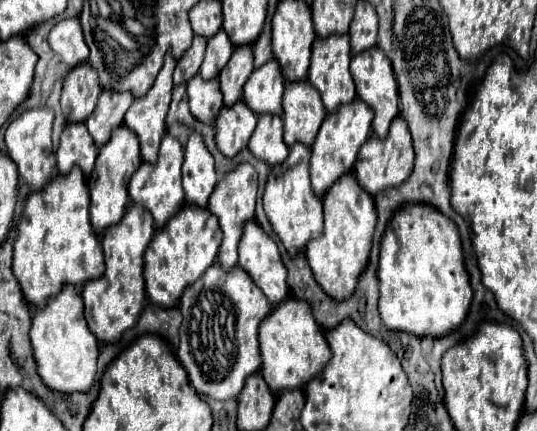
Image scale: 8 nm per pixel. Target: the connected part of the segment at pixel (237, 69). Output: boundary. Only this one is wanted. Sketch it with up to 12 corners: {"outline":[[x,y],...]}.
{"outline":[[236,47],[218,77],[226,107],[242,99],[252,47]]}

